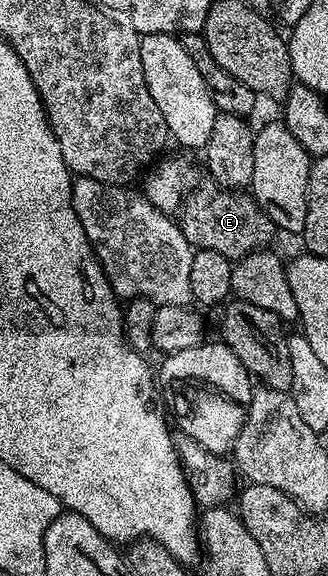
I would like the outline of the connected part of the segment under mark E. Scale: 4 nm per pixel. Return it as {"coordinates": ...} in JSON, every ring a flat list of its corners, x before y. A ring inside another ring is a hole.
{"coordinates":[[214,183,206,184,186,194,185,204,177,217,177,224,192,249,217,251,217,255,225,255,234,263,272,244,270,241,277,236,275,224,265,211,261,211,250,192,228,191]]}

